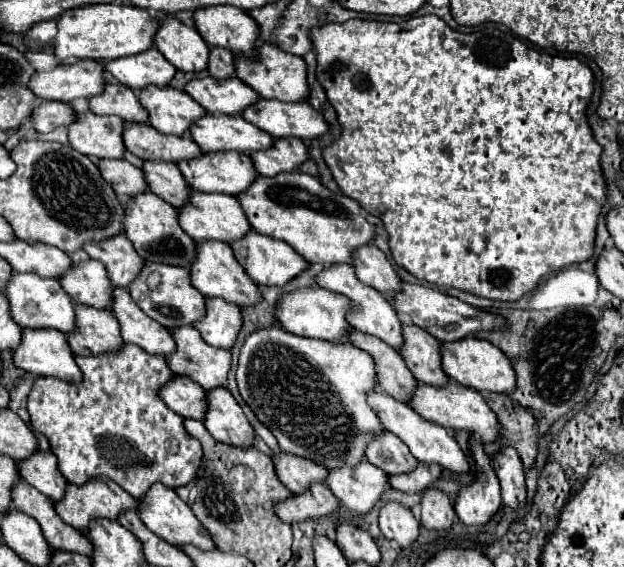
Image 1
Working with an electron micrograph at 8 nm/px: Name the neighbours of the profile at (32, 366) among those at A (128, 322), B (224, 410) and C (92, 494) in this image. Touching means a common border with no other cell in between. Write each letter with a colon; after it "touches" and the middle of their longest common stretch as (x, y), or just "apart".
A: apart
B: apart
C: apart

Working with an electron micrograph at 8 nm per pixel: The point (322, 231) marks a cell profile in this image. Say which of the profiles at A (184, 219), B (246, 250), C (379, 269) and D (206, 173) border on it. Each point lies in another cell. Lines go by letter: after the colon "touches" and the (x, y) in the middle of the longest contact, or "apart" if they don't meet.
A: touches (244, 212)
B: touches (283, 242)
C: touches (356, 248)
D: touches (248, 186)

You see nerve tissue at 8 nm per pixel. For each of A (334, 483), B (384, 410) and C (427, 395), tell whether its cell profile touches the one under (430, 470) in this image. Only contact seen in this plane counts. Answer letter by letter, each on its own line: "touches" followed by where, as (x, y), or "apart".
A: touches (388, 482)
B: touches (431, 462)
C: apart

